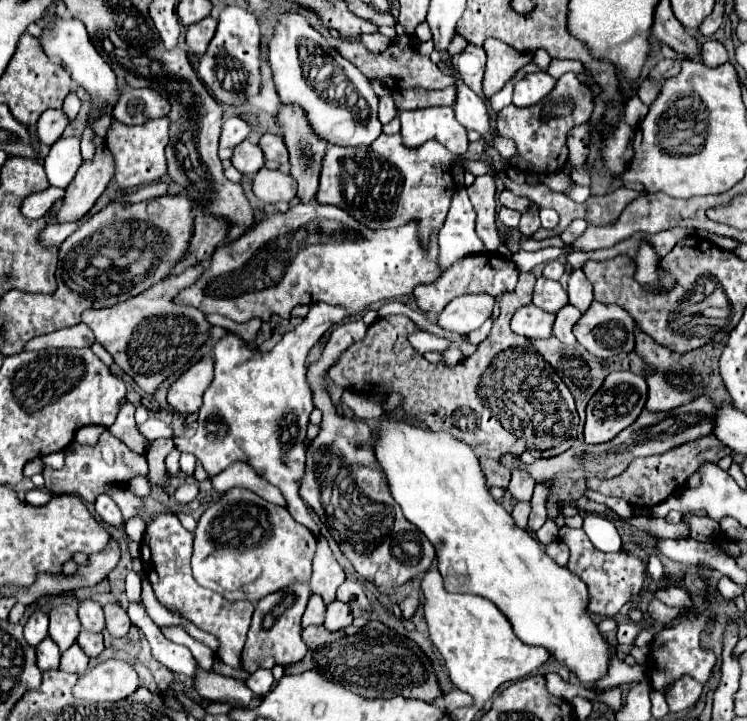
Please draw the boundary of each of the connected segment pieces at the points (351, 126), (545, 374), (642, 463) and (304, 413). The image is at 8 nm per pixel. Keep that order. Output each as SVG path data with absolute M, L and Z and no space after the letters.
M287 12L287 14L277 16L277 26L275 26L273 36L269 40L269 66L273 70L273 80L275 80L281 102L283 104L299 104L305 110L311 128L323 140L337 144L337 146L369 146L382 133L382 124L377 120L377 96L375 96L369 80L347 58L343 58L341 54L331 50L329 54L335 58L335 64L339 68L343 68L345 76L355 86L357 94L359 96L373 96L373 98L363 98L365 106L351 106L351 108L343 108L343 106L335 106L331 102L325 102L303 78L299 48L297 48L297 42L303 38L303 20L307 20L307 18L297 12Z
M531 272L519 274L517 288L513 292L499 296L499 316L493 320L493 328L491 328L489 336L477 346L477 350L471 356L463 358L463 362L459 362L457 366L429 364L407 342L409 332L417 330L415 324L405 316L387 316L387 318L379 318L377 322L373 322L367 328L365 338L351 344L341 354L341 358L329 370L329 378L337 386L357 392L357 394L375 394L375 396L387 396L391 392L403 394L405 414L417 416L419 420L423 420L427 424L427 428L431 428L435 432L445 430L455 438L463 438L463 442L467 442L475 450L475 454L481 462L481 468L487 476L487 486L489 488L499 486L499 488L506 489L512 471L501 464L503 454L512 453L519 456L520 454L517 452L529 450L531 456L537 460L551 458L551 456L563 454L577 440L579 416L575 410L573 394L569 392L565 382L557 376L557 372L535 350L535 346L527 338L517 336L509 328L509 320L515 314L515 310L525 304L531 304L533 286L535 286L535 276Z
M703 436L693 442L681 444L677 448L671 448L665 454L649 456L649 458L635 458L625 472L621 472L617 478L611 480L587 480L587 486L599 494L605 496L617 496L629 502L633 508L651 508L661 502L665 502L673 492L681 490L687 482L687 478L703 466L703 462L719 462L723 456L729 456L731 450L723 446L715 436Z
M315 304L315 306L311 306L307 318L299 326L289 330L271 352L259 352L255 346L247 344L241 336L237 336L233 332L225 334L211 348L213 360L215 360L215 378L203 394L203 406L201 406L199 418L197 418L197 424L199 424L197 434L191 440L185 440L181 446L175 446L179 452L195 454L203 462L203 468L209 476L219 474L221 470L225 470L229 464L233 464L237 460L247 462L249 466L255 468L257 474L261 474L265 480L275 484L285 494L287 510L291 512L291 516L315 534L317 534L317 526L315 526L307 506L299 498L299 478L303 476L305 450L307 450L305 448L305 430L307 430L309 414L315 408L311 390L305 380L305 372L307 372L305 358L307 358L309 350L325 334L325 330L329 330L333 324L341 324L349 316L351 314L343 306Z

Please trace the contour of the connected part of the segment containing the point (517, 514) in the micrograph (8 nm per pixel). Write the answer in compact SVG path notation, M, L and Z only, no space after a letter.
M517 502L517 506L515 506L515 510L511 512L511 516L515 518L515 524L519 526L519 528L523 528L523 530L527 530L529 532L529 526L527 526L527 516L529 516L529 502Z

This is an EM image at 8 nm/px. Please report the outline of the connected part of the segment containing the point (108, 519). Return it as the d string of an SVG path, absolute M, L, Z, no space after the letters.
M107 494L99 496L97 502L95 502L95 512L101 516L101 520L109 526L115 526L115 528L123 528L125 520L123 516L119 514L119 506L115 506L113 498L109 498Z

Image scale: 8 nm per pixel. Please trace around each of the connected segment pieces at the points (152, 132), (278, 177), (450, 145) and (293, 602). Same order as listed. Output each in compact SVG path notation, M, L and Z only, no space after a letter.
M155 118L151 122L143 122L141 126L127 126L119 120L107 130L105 144L115 158L115 180L121 188L133 188L157 182L163 174L167 174L165 162L165 146L169 142L169 118Z
M261 168L253 178L253 194L267 204L291 202L297 194L297 186L289 174L283 174L281 170Z
M449 106L401 112L401 136L403 136L403 144L411 148L417 148L419 144L425 144L427 140L437 140L457 156L467 152L467 130L457 122L455 112Z
M295 582L295 586L287 586L287 590L277 590L275 594L269 594L267 598L261 598L257 602L253 622L249 628L249 636L241 654L241 664L245 672L255 672L257 668L273 668L275 664L289 666L297 664L305 652L307 646L301 640L301 616L305 612L307 600L311 596L309 582Z

